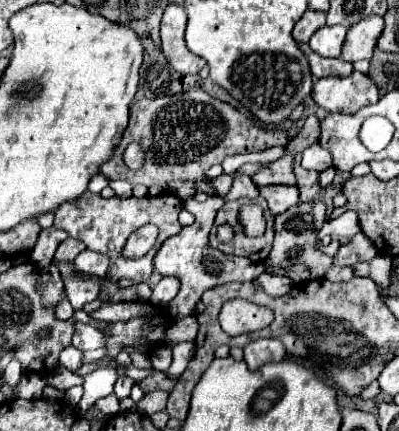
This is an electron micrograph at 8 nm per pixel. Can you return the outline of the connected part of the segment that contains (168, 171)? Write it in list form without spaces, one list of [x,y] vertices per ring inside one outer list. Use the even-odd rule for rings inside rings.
[[[200,87],[182,95],[140,99],[130,105],[130,123],[124,131],[120,145],[116,147],[112,159],[102,165],[100,173],[108,181],[124,179],[132,185],[168,185],[172,181],[204,181],[204,171],[216,163],[222,163],[226,155],[264,151],[276,145],[286,145],[286,135],[276,129],[260,129],[240,111],[210,97]],[[138,141],[144,147],[144,165],[138,171],[126,167],[122,155],[128,143]]]

